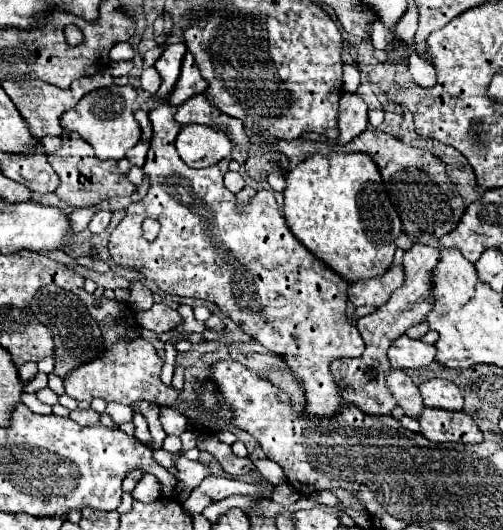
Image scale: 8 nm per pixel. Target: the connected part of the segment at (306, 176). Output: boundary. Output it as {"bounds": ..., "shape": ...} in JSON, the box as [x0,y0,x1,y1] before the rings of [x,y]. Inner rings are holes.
{"bounds":[283,154,401,284],"shape":[[[329,154],[329,156],[309,156],[287,172],[283,216],[291,234],[301,240],[303,246],[311,250],[325,266],[333,268],[335,274],[345,278],[349,284],[359,280],[369,280],[385,274],[393,262],[397,246],[395,238],[401,234],[401,218],[393,212],[387,192],[381,182],[381,174],[367,154]]]}

